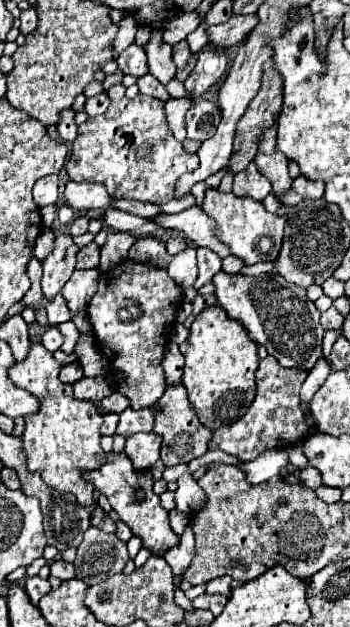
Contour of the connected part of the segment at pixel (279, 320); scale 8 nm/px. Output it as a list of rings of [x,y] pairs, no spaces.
[[[219,271],[213,277],[217,287],[215,295],[219,305],[225,309],[229,319],[239,321],[249,337],[263,345],[269,355],[273,355],[281,367],[285,369],[301,369],[311,371],[315,363],[323,357],[323,335],[325,329],[319,323],[321,313],[315,309],[313,301],[307,299],[305,289],[297,285],[289,285],[281,275],[261,275],[261,277],[245,277],[245,275],[227,275]]]

